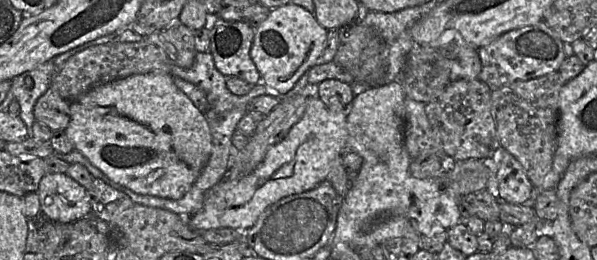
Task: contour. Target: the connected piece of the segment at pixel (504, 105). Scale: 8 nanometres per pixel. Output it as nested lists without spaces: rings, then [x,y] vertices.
[[[557,71],[492,91],[492,113],[501,147],[521,163],[536,190],[556,189],[561,179],[553,168],[553,159],[557,145],[559,94],[563,84]]]

